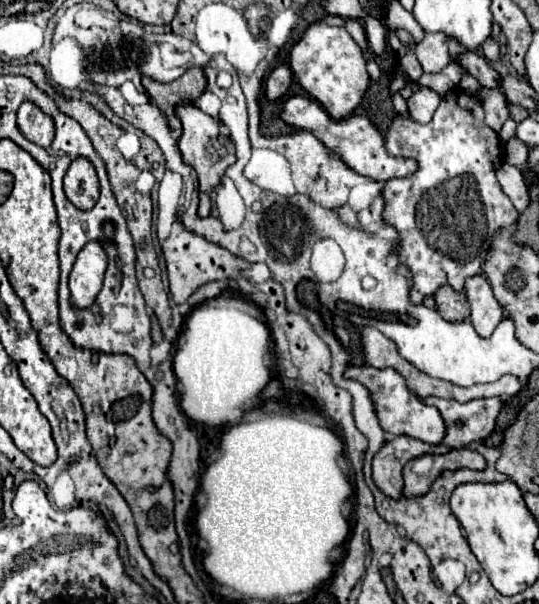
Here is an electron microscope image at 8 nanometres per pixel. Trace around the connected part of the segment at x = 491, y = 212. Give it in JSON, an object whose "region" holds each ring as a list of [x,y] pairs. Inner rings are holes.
{"region":[[[450,92],[442,98],[432,122],[426,126],[396,116],[386,132],[386,150],[392,156],[410,158],[418,164],[412,176],[388,180],[382,190],[382,218],[398,230],[396,250],[412,274],[410,302],[422,304],[440,286],[452,284],[446,268],[456,270],[452,274],[456,274],[458,284],[462,276],[464,288],[466,278],[482,274],[494,232],[514,226],[518,220],[518,210],[494,176],[502,152],[500,138],[486,128],[480,100],[464,92]]]}

